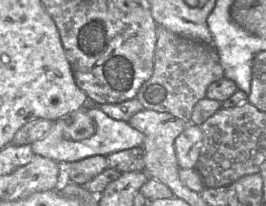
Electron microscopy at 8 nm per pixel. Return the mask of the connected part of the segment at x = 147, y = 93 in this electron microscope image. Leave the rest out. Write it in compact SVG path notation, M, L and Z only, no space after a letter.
M157 24L153 74L142 84L136 98L144 109L167 112L191 123L195 104L205 98L211 83L223 77L224 70L213 43L207 44L177 35Z

